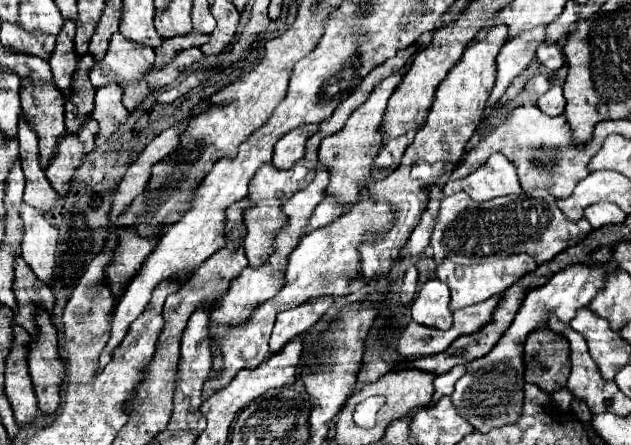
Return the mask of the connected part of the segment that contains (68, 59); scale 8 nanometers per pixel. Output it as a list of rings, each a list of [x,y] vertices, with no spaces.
[[[65,19],[63,27],[57,35],[55,49],[49,57],[49,67],[53,71],[53,81],[55,81],[55,85],[59,85],[63,95],[67,93],[67,85],[71,83],[71,73],[75,71],[75,57],[79,57],[75,53],[75,47],[73,47],[73,35],[75,35],[75,21]]]

